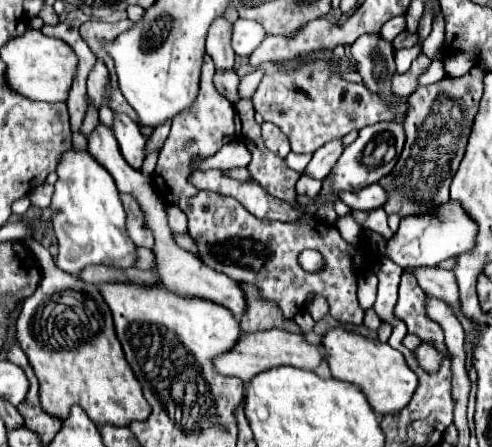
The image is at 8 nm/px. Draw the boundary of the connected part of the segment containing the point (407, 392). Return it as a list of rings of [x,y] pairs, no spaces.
[[[337,327],[323,337],[323,347],[327,351],[327,363],[331,367],[333,377],[359,385],[377,413],[393,415],[409,405],[417,389],[417,375],[409,369],[405,357],[399,351],[395,351],[389,343],[371,341],[367,337]]]

